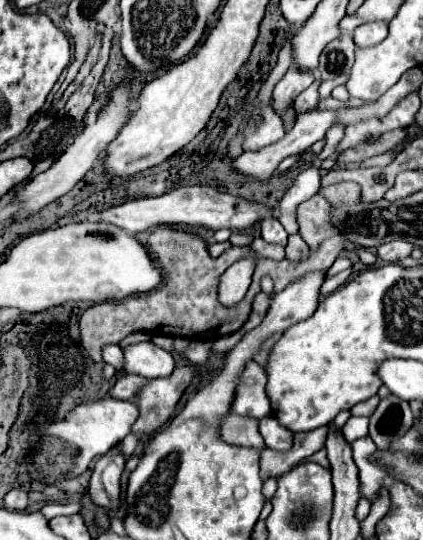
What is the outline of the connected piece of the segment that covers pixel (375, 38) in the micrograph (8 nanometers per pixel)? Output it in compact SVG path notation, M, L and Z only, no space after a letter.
M370 22L354 30L354 42L356 46L374 46L382 42L386 34L388 34L388 22Z

